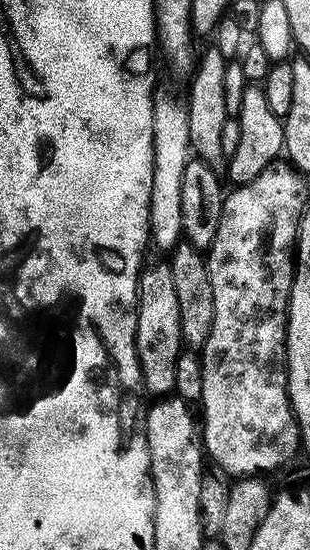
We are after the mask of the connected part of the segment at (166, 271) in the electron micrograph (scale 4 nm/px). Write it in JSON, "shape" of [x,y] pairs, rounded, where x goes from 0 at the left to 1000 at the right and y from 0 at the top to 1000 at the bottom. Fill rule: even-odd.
{"shape":[[[542,475],[494,476],[455,493],[448,524],[442,525],[442,645],[455,656],[455,682],[468,685],[468,707],[484,718],[532,724],[571,707],[577,691],[577,655],[597,629],[590,611],[590,580],[577,569],[577,536],[565,525],[565,495]]]}

